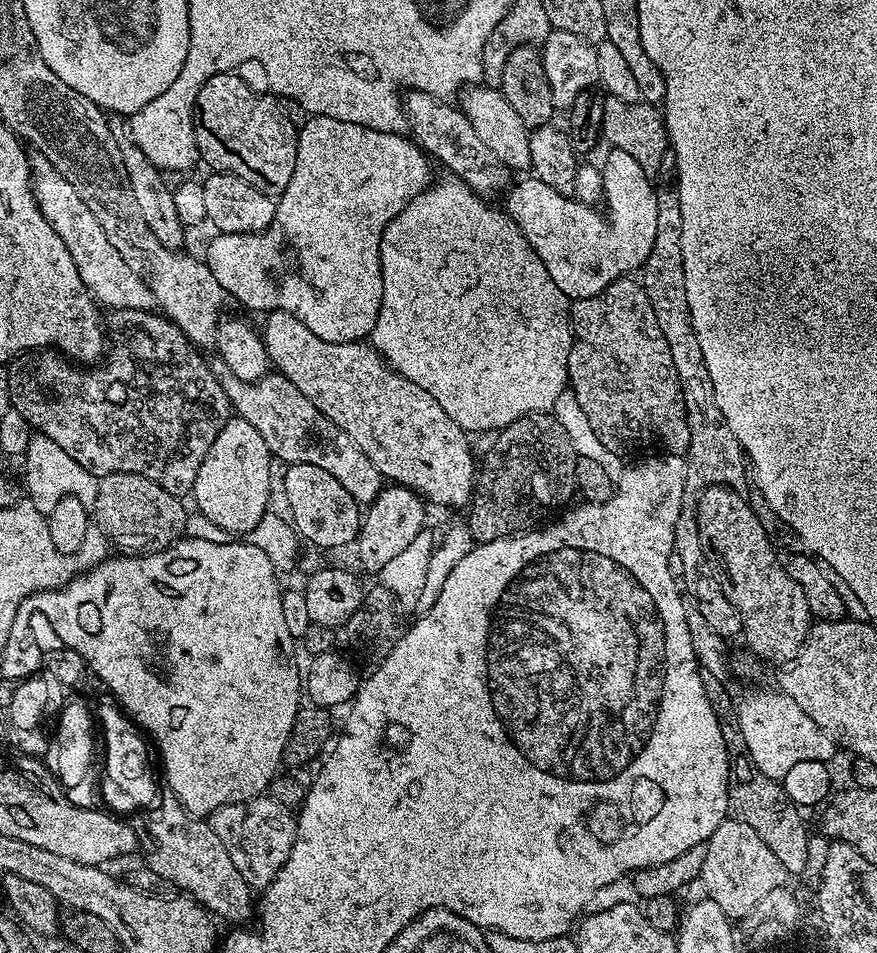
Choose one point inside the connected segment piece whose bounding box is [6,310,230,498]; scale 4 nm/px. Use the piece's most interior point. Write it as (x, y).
(153, 411)

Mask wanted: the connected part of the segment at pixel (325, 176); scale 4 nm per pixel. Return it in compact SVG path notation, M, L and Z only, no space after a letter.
M325 116L307 117L308 121L298 128L296 138L296 161L294 162L294 175L290 177L290 186L280 193L276 200L276 213L270 222L270 226L261 232L247 232L246 234L230 234L221 232L213 235L213 240L208 244L208 256L206 263L208 269L218 278L218 282L224 288L229 297L232 296L240 304L253 308L256 312L267 314L270 312L285 312L294 314L298 322L318 334L326 342L335 344L355 344L369 339L374 330L374 322L378 322L378 310L382 306L382 278L380 277L380 247L382 246L382 234L389 222L400 213L410 201L429 187L433 179L432 168L428 165L429 153L412 138L399 132L383 132L382 130L370 130L366 126L358 126L354 122L338 122L338 118L326 118Z

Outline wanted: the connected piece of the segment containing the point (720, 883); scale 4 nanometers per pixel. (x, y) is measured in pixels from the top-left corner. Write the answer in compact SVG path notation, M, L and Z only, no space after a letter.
M735 818L723 820L706 841L706 858L702 862L699 883L704 884L707 899L718 902L729 918L743 918L755 913L760 900L770 894L770 890L785 887L786 873L782 862L758 838L758 830L746 822Z

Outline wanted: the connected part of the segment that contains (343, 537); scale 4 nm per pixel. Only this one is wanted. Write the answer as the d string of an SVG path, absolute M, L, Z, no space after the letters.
M289 464L284 472L284 500L288 503L287 515L299 533L299 539L309 540L316 548L344 548L360 534L362 508L357 504L338 478L319 466Z

